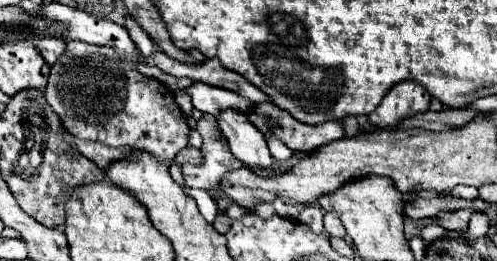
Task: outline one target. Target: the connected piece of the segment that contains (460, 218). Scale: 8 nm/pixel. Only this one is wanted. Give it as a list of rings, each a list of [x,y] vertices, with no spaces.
[[[459,210],[459,212],[441,212],[435,216],[437,224],[441,224],[445,230],[459,230],[465,228],[469,218],[471,218],[471,210]]]

